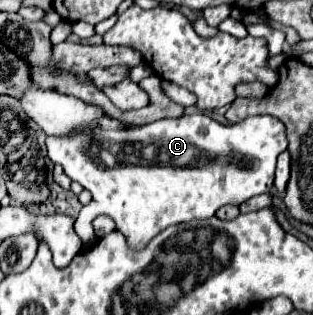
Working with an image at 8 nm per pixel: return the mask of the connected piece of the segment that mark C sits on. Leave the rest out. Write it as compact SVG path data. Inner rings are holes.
M191 114L191 116L181 116L181 118L175 118L175 120L157 120L153 124L145 124L145 126L137 126L137 128L127 128L127 130L117 130L117 132L105 132L105 130L87 130L87 132L99 132L99 134L85 134L81 136L79 130L77 134L71 132L69 136L47 136L45 140L45 146L47 146L47 156L53 164L61 164L63 166L63 172L73 180L73 182L79 182L85 190L91 192L91 202L87 206L81 208L77 220L75 220L75 232L77 236L83 240L83 243L87 243L93 240L96 236L94 228L92 227L93 218L105 214L105 216L111 216L117 224L117 230L121 234L125 234L125 238L129 240L131 246L135 248L143 248L143 244L147 244L153 236L157 236L159 232L163 232L165 228L173 226L173 224L181 224L181 222L189 222L189 220L207 220L211 216L215 216L215 212L221 208L221 206L227 206L227 204L233 204L233 206L241 206L243 202L247 202L249 198L253 196L259 196L259 194L265 194L265 192L271 192L273 190L273 174L275 174L275 162L277 162L277 156L287 148L287 138L285 138L285 124L281 120L277 120L275 116L251 116L247 120L241 120L237 124L219 124L217 120L205 116L205 114ZM93 142L99 142L97 148L91 152L91 144ZM107 156L113 158L113 166L105 166L103 160L107 160Z

